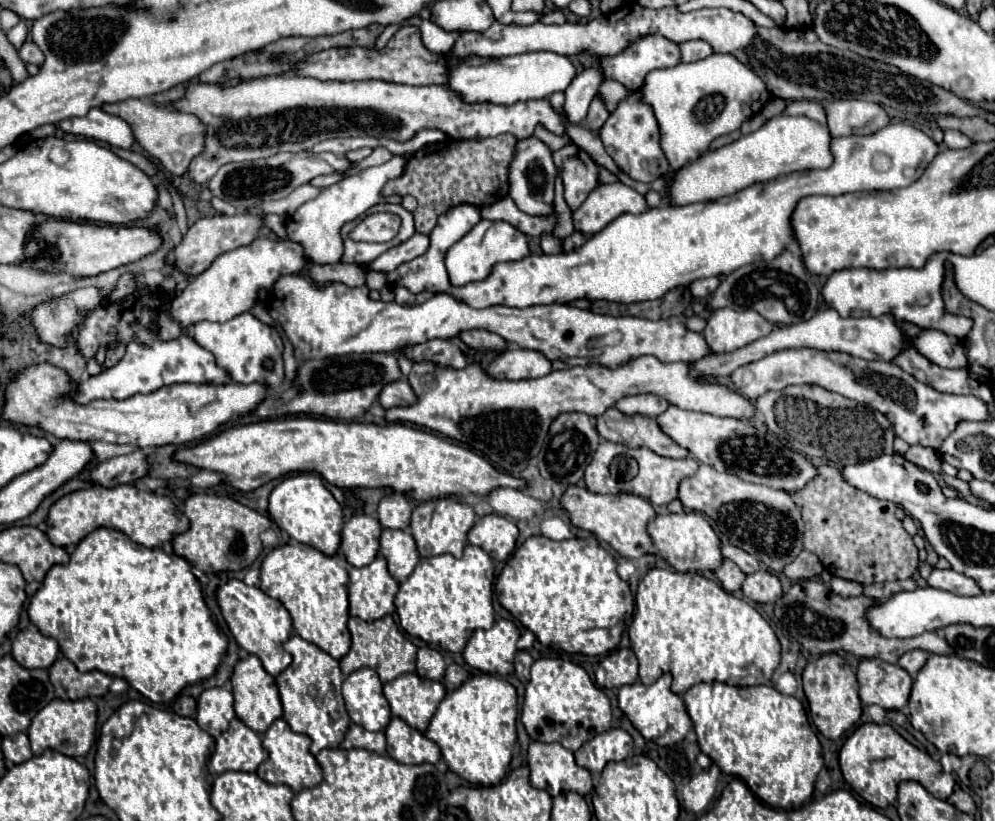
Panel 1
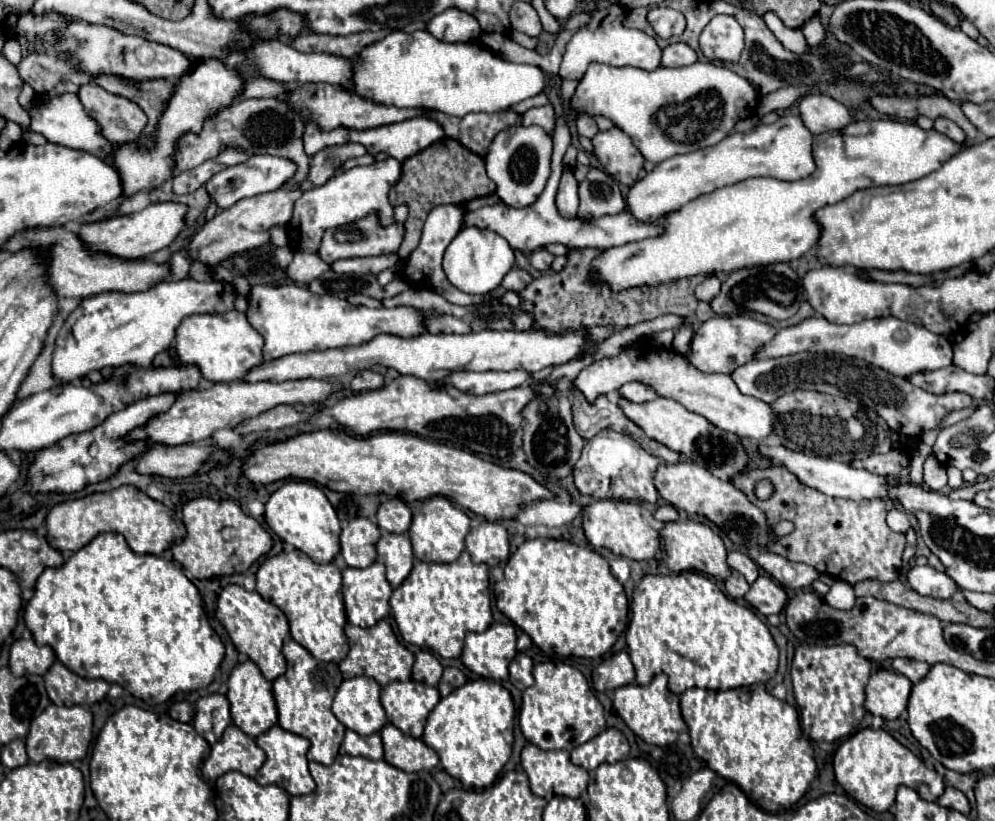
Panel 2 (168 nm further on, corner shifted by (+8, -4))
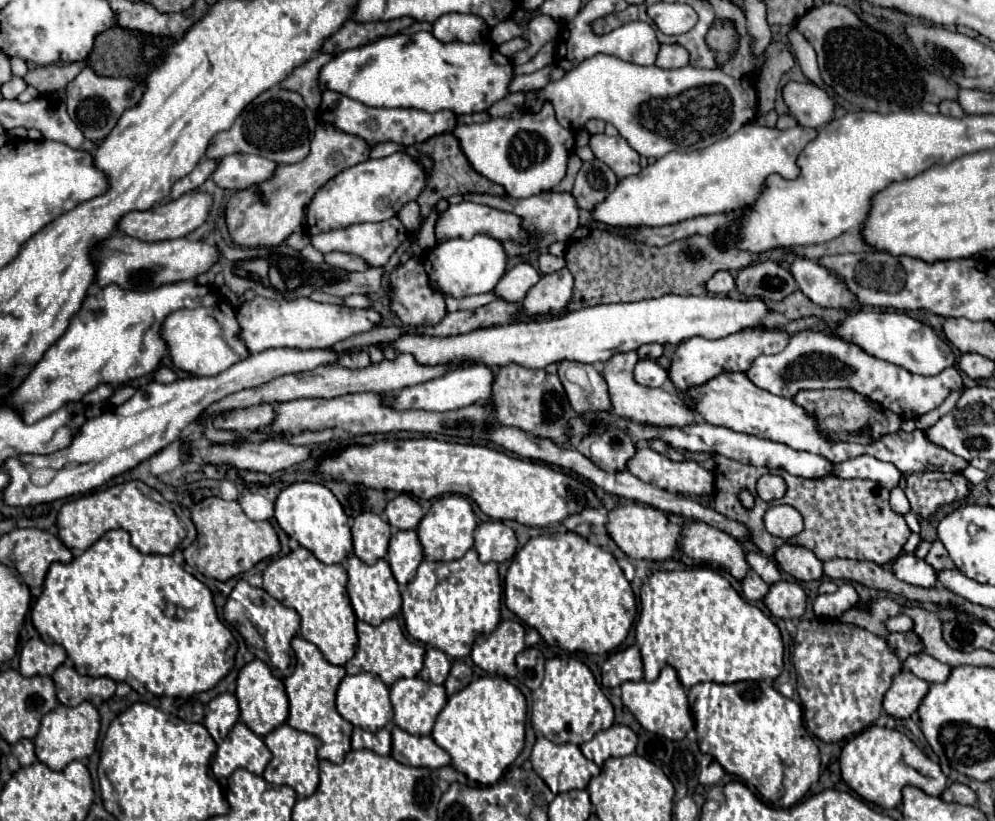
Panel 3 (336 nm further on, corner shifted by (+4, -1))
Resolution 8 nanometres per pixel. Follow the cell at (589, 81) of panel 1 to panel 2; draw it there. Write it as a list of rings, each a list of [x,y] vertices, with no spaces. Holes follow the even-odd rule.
[[[562,116],[560,120],[556,120],[556,128],[554,128],[554,154],[552,154],[552,174],[546,182],[544,192],[540,194],[540,198],[526,206],[526,208],[512,208],[506,204],[494,204],[494,206],[484,206],[480,210],[468,210],[464,212],[464,226],[476,226],[476,228],[484,228],[490,232],[500,234],[502,238],[508,240],[512,250],[520,250],[520,252],[534,252],[538,248],[544,248],[546,244],[558,242],[564,244],[568,248],[614,248],[614,246],[624,246],[628,242],[638,242],[638,240],[646,240],[646,238],[656,238],[662,236],[664,228],[660,224],[640,224],[634,222],[634,218],[630,218],[630,214],[622,212],[622,214],[614,214],[614,216],[602,216],[596,220],[582,220],[582,218],[562,218],[556,210],[554,204],[554,196],[556,196],[556,188],[562,176],[562,158],[566,148],[570,146],[572,138],[570,138],[570,128],[566,126],[568,118]]]

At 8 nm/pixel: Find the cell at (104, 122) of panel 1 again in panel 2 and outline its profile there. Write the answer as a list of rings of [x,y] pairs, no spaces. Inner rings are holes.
[[[48,94],[42,96],[34,106],[30,108],[30,130],[42,134],[48,142],[72,148],[72,150],[84,150],[94,154],[100,160],[106,160],[112,152],[112,144],[98,134],[98,124],[92,118],[86,118],[86,112],[82,110],[82,104],[78,102],[76,94]]]

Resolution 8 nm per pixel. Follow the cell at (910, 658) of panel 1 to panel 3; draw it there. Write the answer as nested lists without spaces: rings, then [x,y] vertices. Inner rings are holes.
[[[926,653],[910,655],[910,659],[906,659],[902,665],[906,671],[914,673],[916,677],[920,677],[928,683],[944,683],[950,675],[950,669],[952,669],[950,665],[944,665]]]

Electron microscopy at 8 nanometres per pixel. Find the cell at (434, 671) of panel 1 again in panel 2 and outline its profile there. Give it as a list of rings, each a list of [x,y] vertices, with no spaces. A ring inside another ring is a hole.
[[[420,650],[420,652],[416,654],[414,670],[422,674],[426,686],[436,686],[438,680],[440,680],[440,676],[442,676],[442,670],[444,670],[444,668],[442,668],[440,660],[438,660],[432,652],[428,652],[428,650]]]

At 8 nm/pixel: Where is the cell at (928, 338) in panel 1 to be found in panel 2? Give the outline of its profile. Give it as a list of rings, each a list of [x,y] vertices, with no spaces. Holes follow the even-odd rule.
[[[822,316],[808,318],[792,328],[780,330],[776,338],[766,346],[758,358],[778,358],[778,356],[788,356],[796,354],[802,350],[816,350],[816,352],[836,352],[836,354],[846,354],[852,358],[866,360],[894,376],[900,378],[910,378],[916,372],[932,372],[940,370],[952,364],[952,342],[946,336],[934,334],[926,330],[924,326],[898,320],[894,316],[888,318],[872,318],[872,320],[862,320],[858,324],[850,326],[840,326],[832,324]]]

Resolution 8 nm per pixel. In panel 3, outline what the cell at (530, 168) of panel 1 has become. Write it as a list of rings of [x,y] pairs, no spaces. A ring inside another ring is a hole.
[[[546,105],[540,113],[528,113],[528,111],[518,111],[506,117],[494,117],[488,123],[472,123],[472,125],[458,125],[454,129],[454,135],[460,139],[462,151],[470,159],[472,167],[484,175],[486,179],[502,185],[510,197],[532,197],[550,191],[556,187],[564,173],[566,173],[566,163],[570,157],[570,151],[574,151],[574,133],[566,131],[556,121],[554,109]]]

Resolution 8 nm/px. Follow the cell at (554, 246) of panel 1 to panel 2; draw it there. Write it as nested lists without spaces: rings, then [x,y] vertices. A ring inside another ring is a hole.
[[[540,248],[540,250],[536,250],[536,252],[530,254],[530,264],[532,264],[532,268],[534,268],[534,270],[540,270],[540,272],[548,270],[550,264],[552,264],[552,260],[554,260],[554,256],[552,256],[548,250],[544,250],[544,248]]]

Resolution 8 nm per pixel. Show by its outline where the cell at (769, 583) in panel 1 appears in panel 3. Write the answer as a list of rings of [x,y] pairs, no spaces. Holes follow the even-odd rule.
[[[778,581],[770,585],[764,603],[774,617],[798,619],[804,615],[806,609],[806,593],[794,581]]]

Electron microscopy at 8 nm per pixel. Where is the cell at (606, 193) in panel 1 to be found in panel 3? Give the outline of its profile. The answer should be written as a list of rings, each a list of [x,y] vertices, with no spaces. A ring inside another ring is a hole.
[[[594,159],[584,163],[578,171],[572,195],[580,209],[592,211],[594,207],[598,207],[598,203],[602,203],[602,199],[606,199],[606,195],[614,191],[616,185],[618,177],[614,175],[614,171],[606,163]]]

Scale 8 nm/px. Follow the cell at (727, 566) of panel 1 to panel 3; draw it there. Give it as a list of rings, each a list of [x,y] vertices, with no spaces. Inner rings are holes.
[[[752,569],[748,571],[748,575],[742,579],[742,593],[748,601],[758,601],[768,593],[768,583],[764,583]]]

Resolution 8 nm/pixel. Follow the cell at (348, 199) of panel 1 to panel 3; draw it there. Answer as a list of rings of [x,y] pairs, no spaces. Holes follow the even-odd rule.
[[[394,153],[384,159],[368,159],[338,173],[312,197],[306,213],[304,231],[318,235],[336,227],[348,227],[364,221],[384,221],[394,217],[404,203],[414,201],[424,189],[426,175],[420,163],[406,153]]]

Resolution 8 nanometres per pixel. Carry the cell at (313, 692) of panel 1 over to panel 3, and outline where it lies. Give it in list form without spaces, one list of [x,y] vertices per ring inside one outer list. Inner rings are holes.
[[[302,637],[292,639],[292,649],[296,653],[298,663],[296,663],[294,673],[284,679],[284,687],[286,687],[286,695],[288,695],[288,703],[290,703],[288,725],[298,731],[312,733],[322,741],[322,747],[318,751],[320,759],[332,761],[332,763],[342,763],[344,755],[350,751],[352,725],[340,717],[340,713],[336,711],[334,699],[336,699],[336,689],[338,689],[340,681],[344,679],[346,671],[344,671],[344,667],[324,661],[320,649]]]

